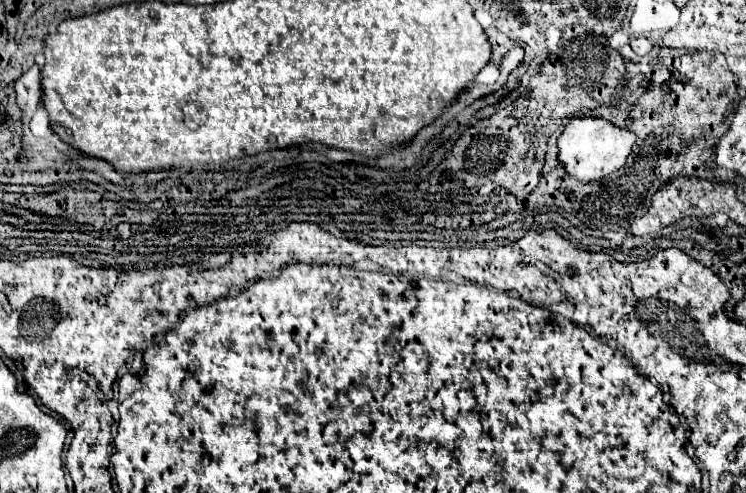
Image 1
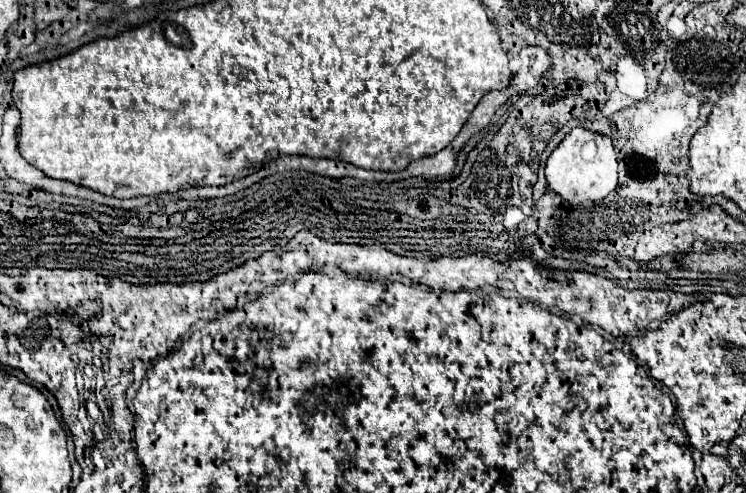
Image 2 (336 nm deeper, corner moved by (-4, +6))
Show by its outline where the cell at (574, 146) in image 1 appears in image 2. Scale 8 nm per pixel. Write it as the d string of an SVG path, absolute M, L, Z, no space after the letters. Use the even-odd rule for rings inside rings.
M571 129L549 155L545 177L549 189L569 203L583 203L587 197L607 197L617 187L617 159L611 139L587 129Z

